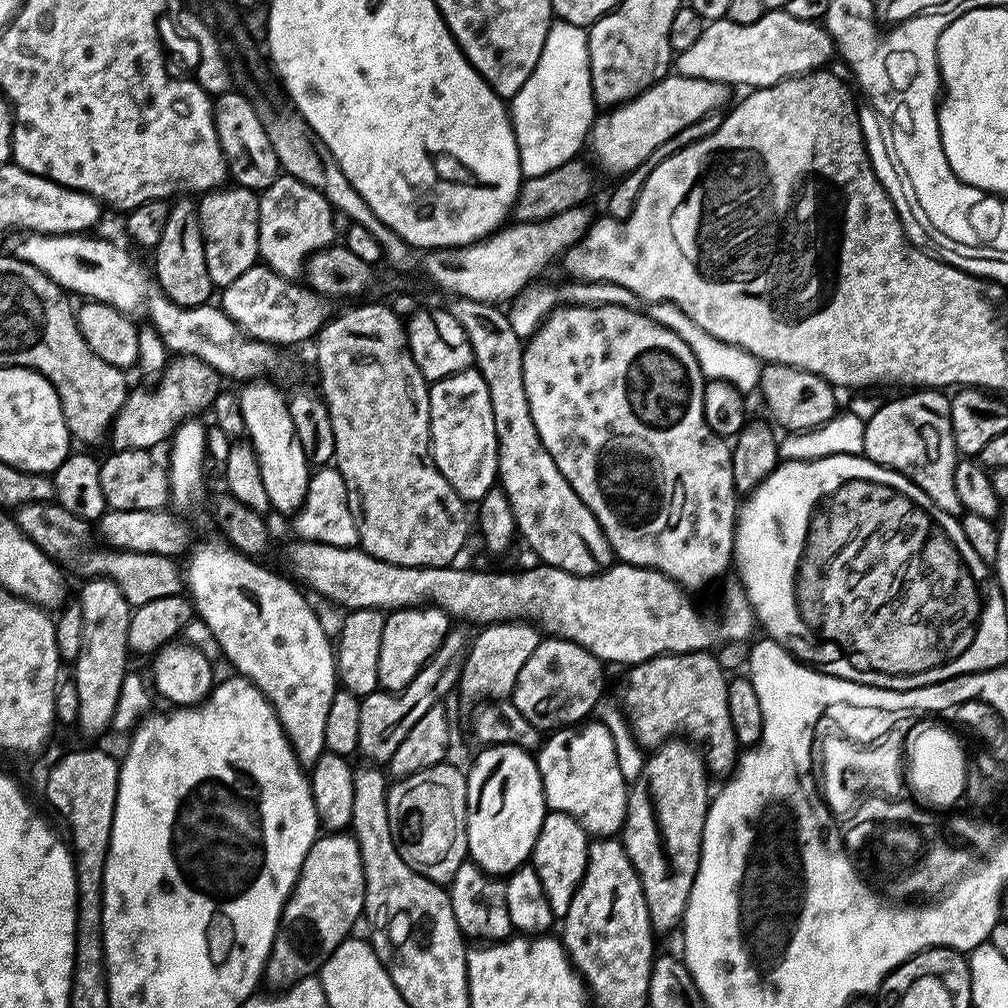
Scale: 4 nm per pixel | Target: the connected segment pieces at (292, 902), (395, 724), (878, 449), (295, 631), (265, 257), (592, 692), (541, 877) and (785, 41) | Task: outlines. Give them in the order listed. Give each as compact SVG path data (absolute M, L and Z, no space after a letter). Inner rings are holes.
M347 831L328 832L317 835L315 842L306 854L306 862L302 862L302 870L292 887L292 893L284 904L280 915L280 925L264 967L263 979L268 980L269 989L283 990L289 988L294 982L313 975L324 964L324 960L337 946L350 936L356 919L364 916L364 871L362 858L358 850L355 836Z
M450 630L440 643L440 648L418 670L418 674L410 686L406 686L400 692L386 692L377 690L363 697L360 702L360 721L358 722L358 752L364 755L365 761L376 766L387 765L388 760L402 746L406 734L426 714L426 710L437 707L440 699L448 691L455 689L460 683L460 671L464 665L464 653L466 651L466 636L456 630Z
M912 390L884 404L864 425L863 455L883 468L892 468L917 484L932 507L945 517L959 517L962 509L958 490L954 490L954 470L958 453L952 424L952 404L940 390Z
M215 539L208 540L197 548L195 545L186 556L188 569L183 569L182 580L195 615L208 627L209 634L216 639L225 658L236 667L233 669L245 680L250 680L268 699L288 736L293 755L301 765L311 766L326 750L326 714L329 713L330 702L338 691L333 641L328 641L315 610L304 601L305 593L291 579L288 581L275 576L270 569L263 568L260 562L236 551L223 539Z
M283 174L277 176L276 181L270 187L259 193L258 199L260 201L258 210L259 259L277 275L291 282L295 281L303 273L305 260L318 250L329 247L337 239L336 228L332 225L334 209L325 196L318 194L310 186L298 182L293 176Z
M544 638L526 658L526 666L518 670L518 678L514 682L510 702L526 718L526 722L533 724L541 730L555 730L567 728L589 719L588 716L596 708L600 695L604 692L604 668L605 665L594 654L590 654L585 648L578 646L571 638Z
M553 811L545 815L542 830L538 834L530 857L530 864L538 874L538 882L542 882L542 890L546 894L546 902L550 902L553 917L563 918L570 910L570 902L584 876L584 865L588 862L589 843L588 833L574 818Z
M768 10L758 22L750 22L750 26L735 24L727 18L705 23L694 46L675 57L674 68L686 78L722 82L729 86L745 84L745 89L755 90L821 71L831 56L834 56L833 42L823 23L794 18L787 10Z

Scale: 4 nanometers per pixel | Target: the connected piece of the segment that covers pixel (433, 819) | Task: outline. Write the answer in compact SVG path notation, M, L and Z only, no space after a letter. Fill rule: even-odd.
M451 762L399 777L388 790L388 817L390 838L398 854L402 854L402 862L435 884L447 885L454 870L469 859L466 826L458 818L467 811L468 777Z

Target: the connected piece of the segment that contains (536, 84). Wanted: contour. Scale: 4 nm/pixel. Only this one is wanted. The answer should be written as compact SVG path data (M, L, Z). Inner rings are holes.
M556 20L546 34L546 46L538 58L538 66L526 78L522 90L510 100L512 129L520 155L520 170L525 177L538 176L552 171L563 163L577 159L580 147L585 147L592 131L592 121L598 115L598 105L592 93L590 82L590 50L588 49L588 28L579 28L565 20Z

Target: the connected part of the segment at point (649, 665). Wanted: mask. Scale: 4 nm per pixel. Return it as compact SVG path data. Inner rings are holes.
M708 650L674 652L631 665L620 692L620 704L633 741L641 749L655 750L670 739L683 738L698 749L713 777L724 778L736 766L738 741L730 722L729 677L712 654Z

